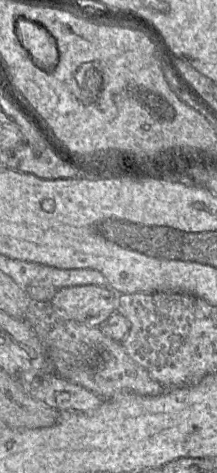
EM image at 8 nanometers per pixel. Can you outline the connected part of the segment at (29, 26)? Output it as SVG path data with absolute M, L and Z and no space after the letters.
M19 19L16 34L35 66L45 72L52 72L56 68L59 60L56 40L43 26Z

